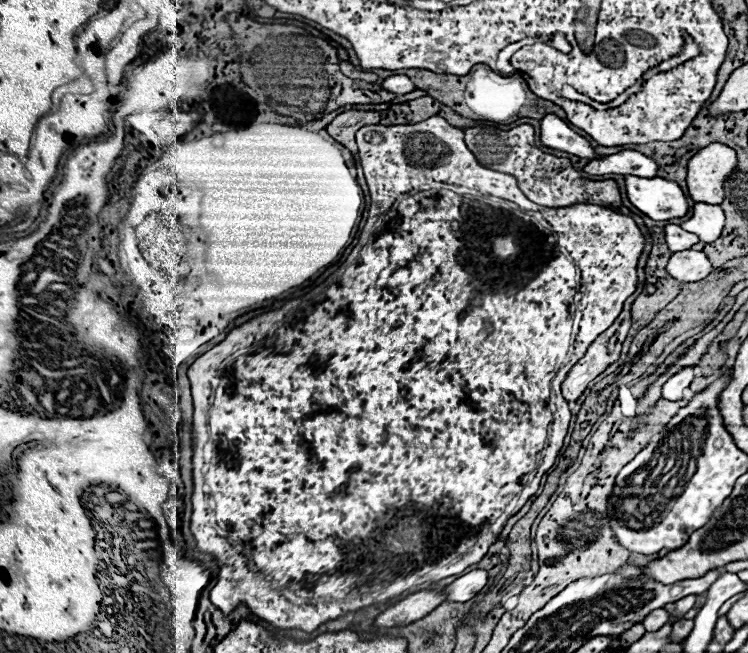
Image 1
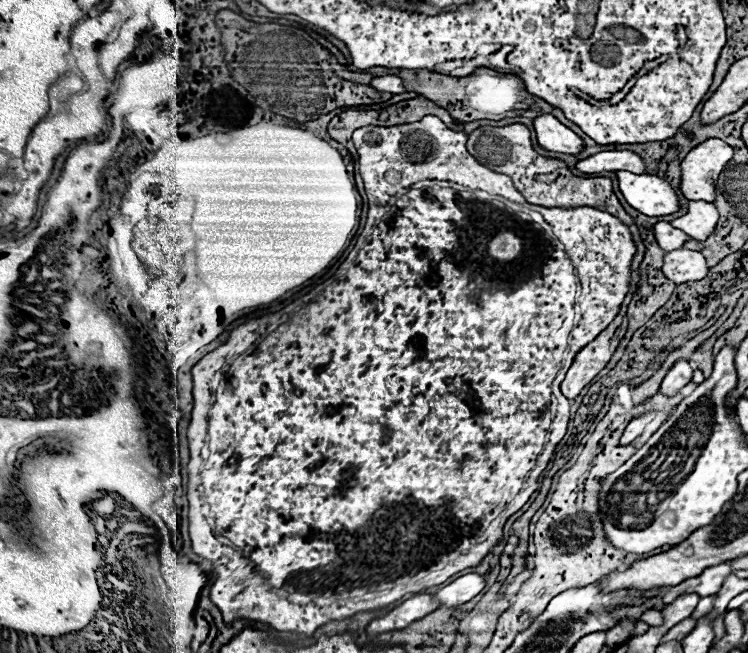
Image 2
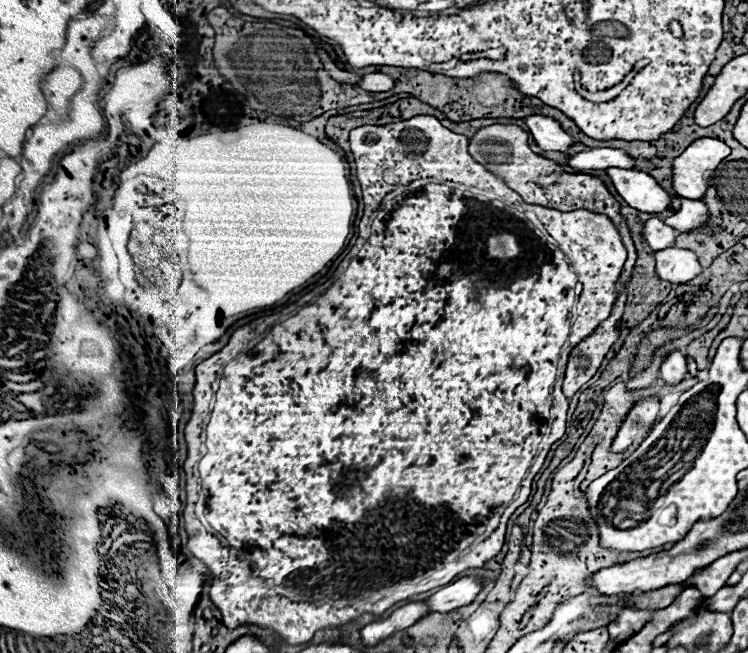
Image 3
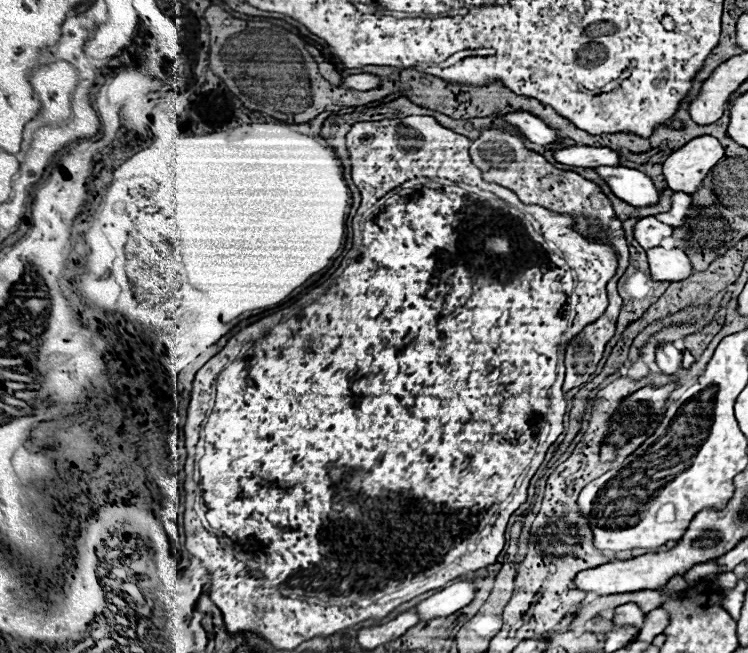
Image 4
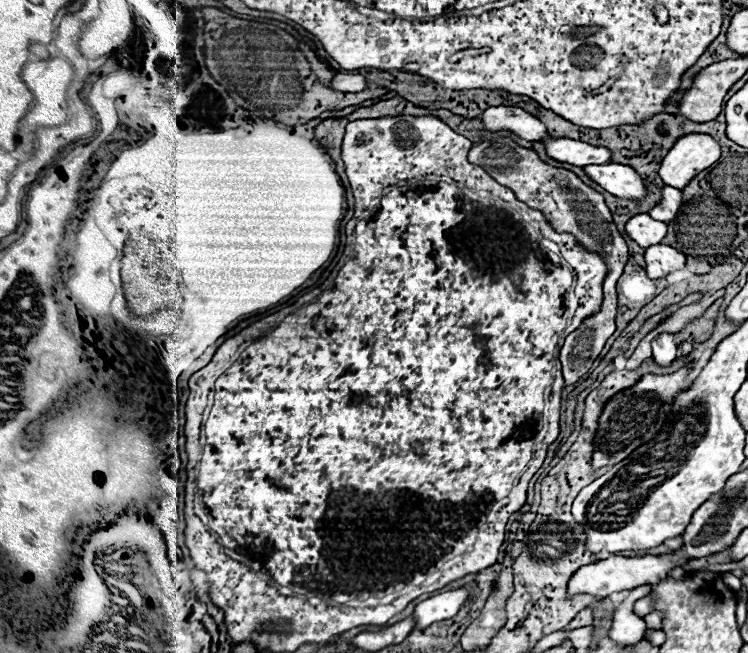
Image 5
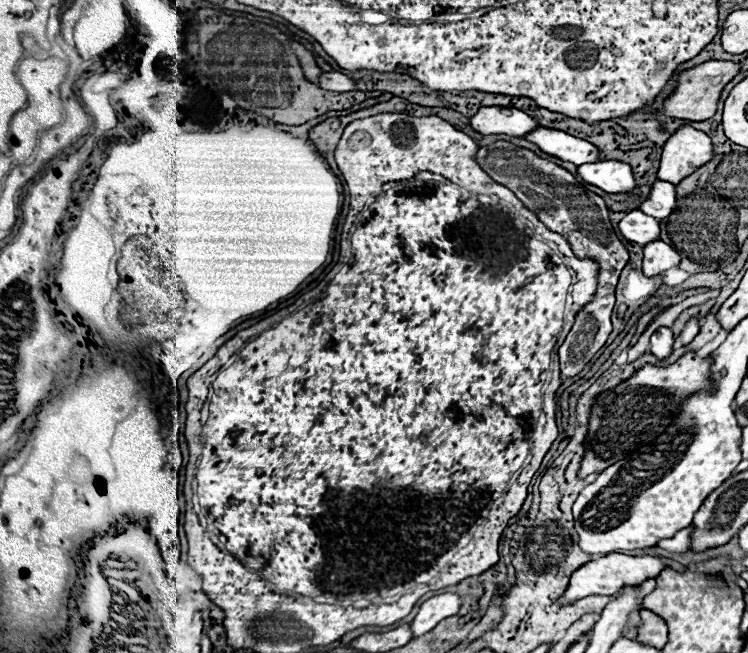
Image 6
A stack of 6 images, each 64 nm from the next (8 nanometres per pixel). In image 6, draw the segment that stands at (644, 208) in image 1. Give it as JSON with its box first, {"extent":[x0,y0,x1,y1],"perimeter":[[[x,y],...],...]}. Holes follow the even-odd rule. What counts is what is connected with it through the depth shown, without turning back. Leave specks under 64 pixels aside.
{"extent":[578,160,636,194],"perimeter":[[[600,160],[592,164],[580,164],[578,176],[582,176],[584,182],[602,188],[608,194],[628,192],[636,186],[632,168],[618,160]]]}

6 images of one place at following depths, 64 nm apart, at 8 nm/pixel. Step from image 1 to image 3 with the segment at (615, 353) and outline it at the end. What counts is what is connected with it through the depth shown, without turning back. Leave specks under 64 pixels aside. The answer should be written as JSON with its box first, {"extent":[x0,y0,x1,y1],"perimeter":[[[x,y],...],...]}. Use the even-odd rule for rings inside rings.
{"extent":[562,292,626,398],"perimeter":[[[618,292],[618,298],[612,306],[610,316],[604,322],[600,322],[600,326],[570,352],[568,366],[566,366],[566,378],[562,384],[562,390],[568,398],[572,398],[574,392],[596,374],[606,352],[616,342],[618,322],[622,318],[624,304],[626,304],[626,296]]]}

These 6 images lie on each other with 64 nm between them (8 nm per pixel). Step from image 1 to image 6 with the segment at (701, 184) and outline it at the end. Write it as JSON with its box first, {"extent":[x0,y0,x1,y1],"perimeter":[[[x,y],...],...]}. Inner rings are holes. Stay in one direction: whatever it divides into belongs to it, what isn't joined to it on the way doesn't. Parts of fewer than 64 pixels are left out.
{"extent":[658,124,712,184],"perimeter":[[[682,124],[664,144],[658,178],[678,184],[682,178],[692,174],[710,158],[712,158],[710,138],[704,132],[688,124]]]}

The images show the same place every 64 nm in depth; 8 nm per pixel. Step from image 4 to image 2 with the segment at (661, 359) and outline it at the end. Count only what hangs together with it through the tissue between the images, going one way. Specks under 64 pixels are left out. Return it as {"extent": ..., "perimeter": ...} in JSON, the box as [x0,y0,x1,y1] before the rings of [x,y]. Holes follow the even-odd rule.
{"extent":[660,360,692,396],"perimeter":[[[678,360],[672,364],[672,368],[668,370],[668,374],[664,376],[660,390],[666,396],[674,396],[682,386],[686,386],[692,380],[692,368],[686,360]]]}

